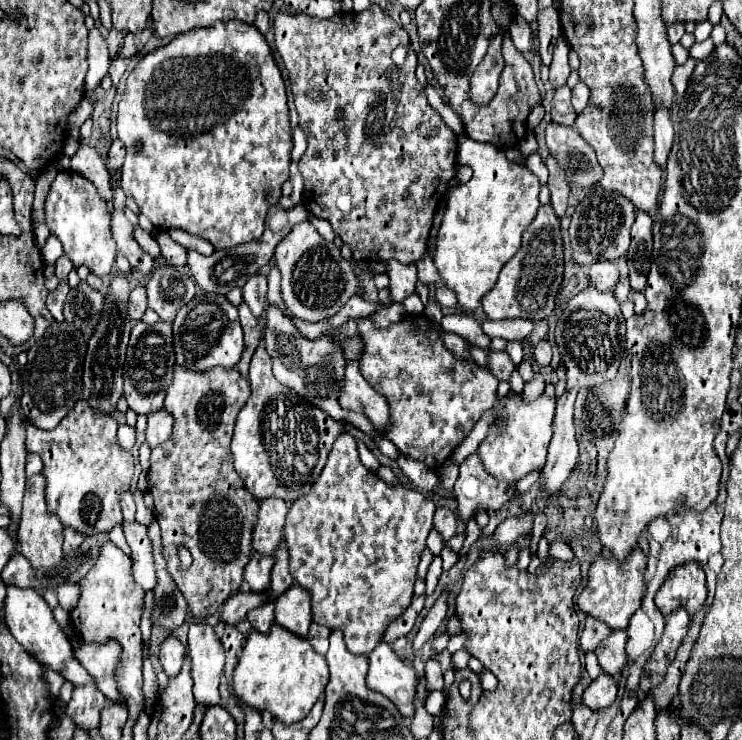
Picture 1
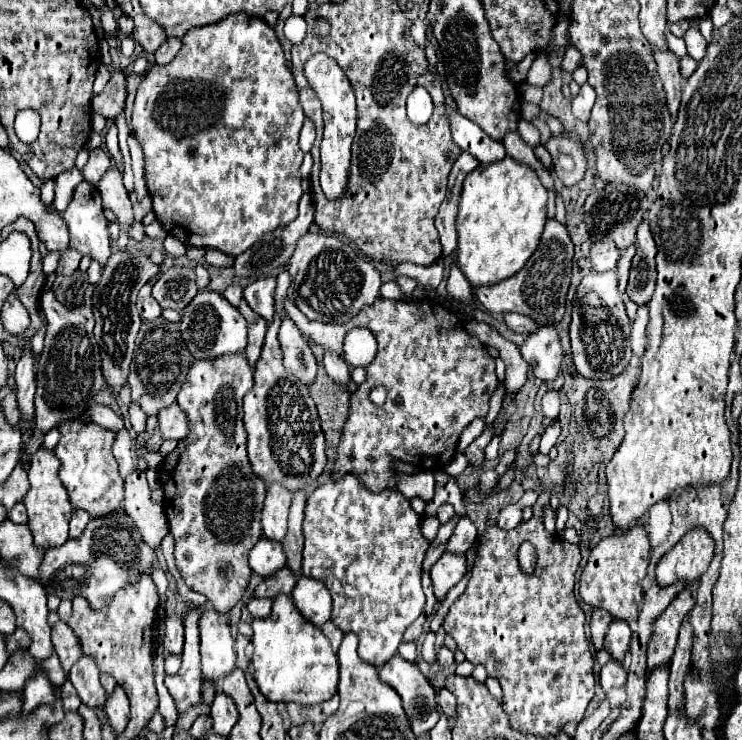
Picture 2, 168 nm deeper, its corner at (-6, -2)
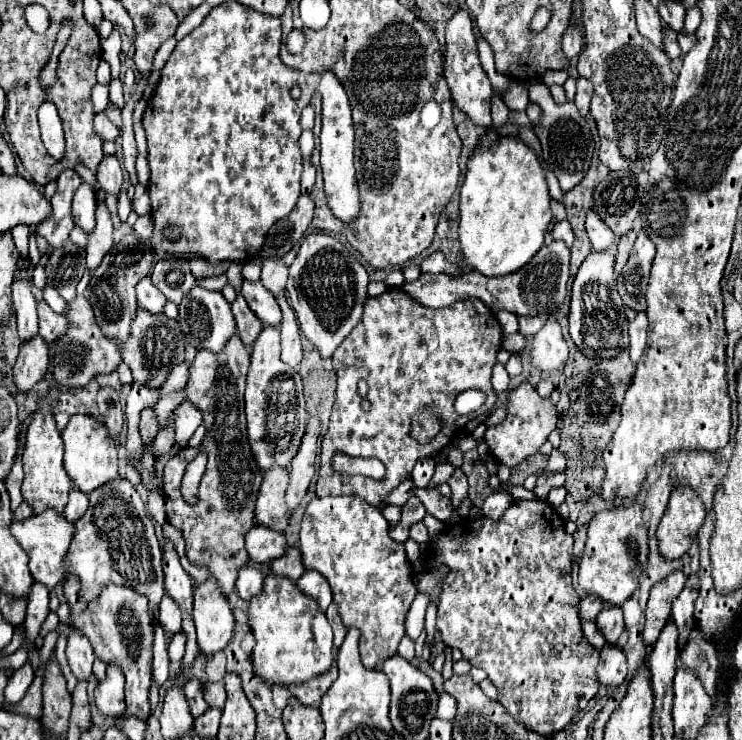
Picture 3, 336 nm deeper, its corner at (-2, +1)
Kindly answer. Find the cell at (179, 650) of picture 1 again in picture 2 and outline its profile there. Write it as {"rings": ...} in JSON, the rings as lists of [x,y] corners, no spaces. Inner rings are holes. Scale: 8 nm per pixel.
{"rings":[[[180,615],[166,617],[166,637],[164,637],[164,649],[170,655],[182,655],[184,647],[184,625]]]}

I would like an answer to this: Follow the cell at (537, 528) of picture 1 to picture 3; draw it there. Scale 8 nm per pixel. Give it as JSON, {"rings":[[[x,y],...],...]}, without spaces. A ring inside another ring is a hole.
{"rings":[[[560,486],[560,488],[552,488],[552,490],[550,490],[546,502],[548,502],[554,510],[558,510],[558,506],[564,502],[564,498],[566,498],[566,490],[564,490],[564,486]]]}

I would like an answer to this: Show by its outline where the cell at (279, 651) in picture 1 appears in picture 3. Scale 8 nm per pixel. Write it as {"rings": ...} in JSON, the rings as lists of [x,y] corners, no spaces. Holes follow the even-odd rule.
{"rings":[[[266,576],[264,590],[250,602],[250,628],[256,638],[252,650],[254,674],[268,684],[302,684],[326,674],[334,662],[332,628],[318,604],[306,598],[294,582],[284,576]]]}

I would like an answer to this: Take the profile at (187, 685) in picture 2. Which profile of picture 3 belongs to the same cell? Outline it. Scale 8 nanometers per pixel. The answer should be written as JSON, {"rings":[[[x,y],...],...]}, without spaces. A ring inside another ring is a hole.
{"rings":[[[164,544],[164,582],[166,582],[166,594],[180,606],[182,610],[182,632],[186,634],[186,654],[180,662],[180,668],[188,668],[196,656],[200,654],[196,646],[196,632],[192,622],[192,598],[194,598],[194,584],[190,576],[182,570],[178,556],[174,554],[174,548],[170,544]]]}

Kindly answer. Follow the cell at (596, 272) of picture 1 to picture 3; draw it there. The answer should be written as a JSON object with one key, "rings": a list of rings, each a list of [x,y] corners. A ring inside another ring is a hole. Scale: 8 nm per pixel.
{"rings":[[[592,210],[586,216],[586,232],[588,232],[588,238],[592,242],[592,250],[594,252],[614,250],[614,246],[616,246],[614,232]]]}

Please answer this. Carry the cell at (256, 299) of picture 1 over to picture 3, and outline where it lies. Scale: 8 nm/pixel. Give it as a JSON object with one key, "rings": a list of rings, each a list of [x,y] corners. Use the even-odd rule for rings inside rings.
{"rings":[[[244,282],[242,284],[242,296],[246,298],[252,312],[270,326],[278,326],[282,320],[280,306],[276,298],[262,286],[262,282]]]}

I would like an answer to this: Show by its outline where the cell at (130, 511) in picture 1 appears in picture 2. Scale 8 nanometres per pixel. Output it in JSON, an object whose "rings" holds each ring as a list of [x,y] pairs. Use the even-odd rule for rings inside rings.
{"rings":[[[130,429],[114,431],[112,453],[114,453],[114,459],[120,463],[122,477],[126,477],[128,473],[132,473],[136,469],[136,461],[134,461],[134,455],[132,455],[132,443],[134,443],[134,437],[132,437]]]}

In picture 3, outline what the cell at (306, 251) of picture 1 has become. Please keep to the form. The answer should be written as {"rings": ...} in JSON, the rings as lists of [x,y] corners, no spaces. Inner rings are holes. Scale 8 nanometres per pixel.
{"rings":[[[314,232],[314,234],[306,234],[306,238],[302,240],[296,260],[290,266],[290,274],[288,274],[288,296],[290,296],[290,304],[298,316],[302,334],[314,344],[314,348],[320,352],[322,358],[332,358],[336,346],[350,334],[350,330],[358,324],[358,320],[362,318],[364,312],[364,302],[368,300],[368,288],[370,284],[370,276],[366,272],[366,268],[352,256],[352,252],[334,236],[326,234],[326,232]]]}

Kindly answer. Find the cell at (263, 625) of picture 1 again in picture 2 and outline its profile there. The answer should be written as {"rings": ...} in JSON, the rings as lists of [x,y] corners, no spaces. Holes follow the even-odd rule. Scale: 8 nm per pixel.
{"rings":[[[250,597],[250,601],[246,605],[254,617],[266,617],[270,613],[272,599],[270,597]]]}

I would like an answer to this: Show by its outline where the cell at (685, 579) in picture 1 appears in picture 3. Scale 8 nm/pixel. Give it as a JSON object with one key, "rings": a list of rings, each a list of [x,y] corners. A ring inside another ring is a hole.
{"rings":[[[674,490],[668,510],[656,530],[660,556],[668,562],[682,558],[690,550],[704,518],[706,510],[694,490]]]}

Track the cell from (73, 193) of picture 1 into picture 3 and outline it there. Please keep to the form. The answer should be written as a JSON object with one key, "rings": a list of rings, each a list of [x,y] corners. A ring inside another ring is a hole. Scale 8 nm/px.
{"rings":[[[82,184],[72,200],[72,214],[74,214],[74,226],[82,228],[84,234],[90,234],[90,230],[96,228],[96,194],[88,184]]]}

